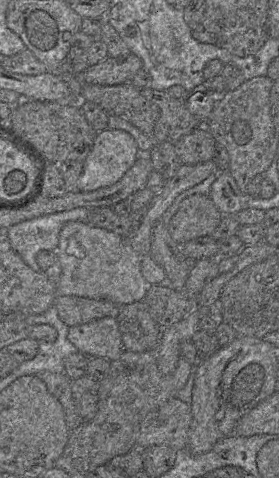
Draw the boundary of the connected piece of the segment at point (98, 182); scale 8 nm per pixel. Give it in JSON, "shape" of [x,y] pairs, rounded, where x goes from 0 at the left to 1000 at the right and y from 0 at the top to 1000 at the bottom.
{"shape":[[[394,268],[348,276],[333,305],[297,337],[280,397],[337,400],[412,385],[498,324],[491,301],[462,278]]]}

